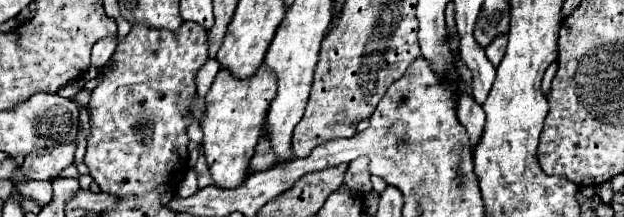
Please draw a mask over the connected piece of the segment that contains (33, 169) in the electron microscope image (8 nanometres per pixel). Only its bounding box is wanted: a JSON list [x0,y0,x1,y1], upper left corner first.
[19,138,77,180]

